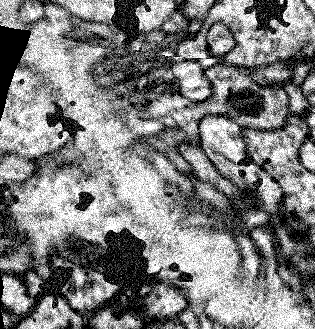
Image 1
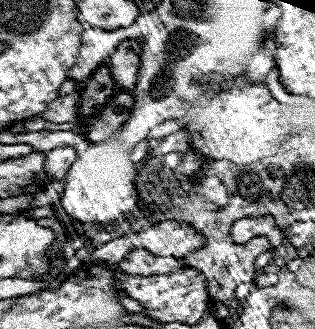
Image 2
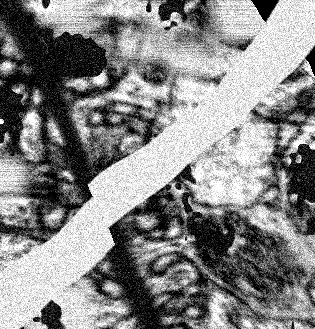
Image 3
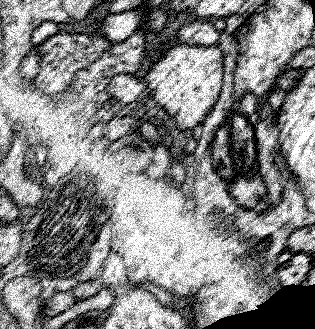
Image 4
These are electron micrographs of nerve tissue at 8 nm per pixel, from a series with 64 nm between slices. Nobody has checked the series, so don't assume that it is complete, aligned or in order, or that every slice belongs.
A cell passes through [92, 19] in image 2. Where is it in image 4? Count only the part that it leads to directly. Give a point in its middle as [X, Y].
[313, 239]

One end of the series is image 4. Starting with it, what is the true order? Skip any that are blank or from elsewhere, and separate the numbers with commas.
4, 3, 2, 1

